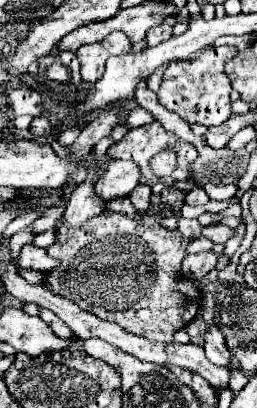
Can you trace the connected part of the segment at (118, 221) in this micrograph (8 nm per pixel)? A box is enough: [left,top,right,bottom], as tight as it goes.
[47,211,201,343]

